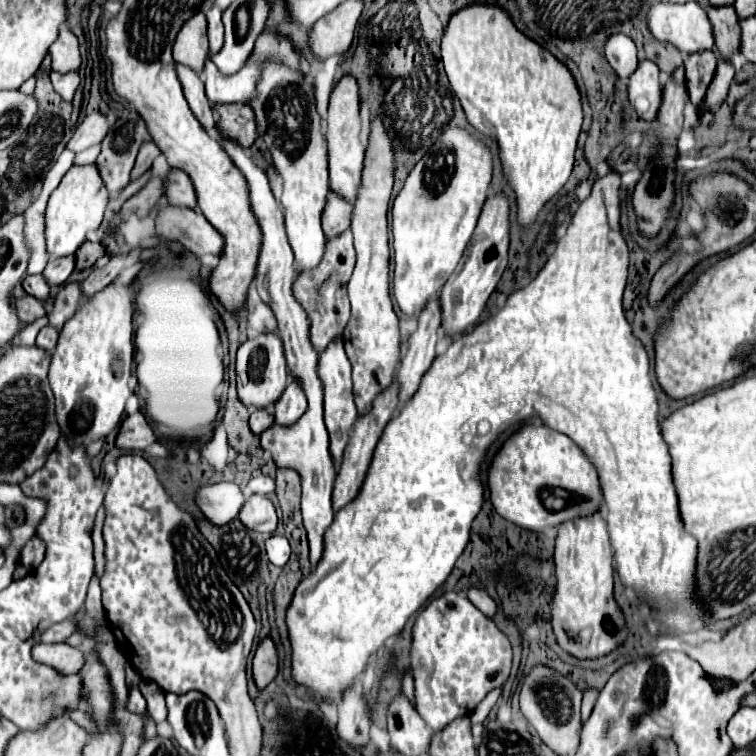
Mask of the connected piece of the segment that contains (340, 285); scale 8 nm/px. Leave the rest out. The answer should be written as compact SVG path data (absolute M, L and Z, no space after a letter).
M344 231L340 237L328 241L326 255L322 257L322 263L318 265L318 271L314 275L306 275L306 279L294 279L294 297L302 303L302 307L308 311L312 327L310 327L310 341L314 343L316 351L322 351L334 335L342 335L346 327L346 317L350 315L350 301L346 297L346 281L349 281L356 262L356 251L353 244L353 235L350 231Z

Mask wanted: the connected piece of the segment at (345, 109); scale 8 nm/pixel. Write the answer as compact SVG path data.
M344 77L330 95L328 105L328 169L330 169L330 189L344 199L346 203L354 205L360 189L362 179L362 163L364 163L364 147L360 141L360 115L358 115L358 87L352 77Z

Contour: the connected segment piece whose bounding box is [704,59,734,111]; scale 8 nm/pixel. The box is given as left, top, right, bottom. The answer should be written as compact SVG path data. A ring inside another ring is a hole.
M718 59L718 67L716 67L714 79L708 87L706 103L704 103L704 107L708 107L708 111L712 111L718 103L722 103L726 99L732 79L734 79L734 65L728 63L728 59Z

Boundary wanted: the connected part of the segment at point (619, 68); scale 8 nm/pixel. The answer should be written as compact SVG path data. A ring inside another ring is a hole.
M622 33L610 35L606 39L604 57L606 57L608 65L614 69L614 73L620 77L622 83L626 83L626 79L630 77L630 71L634 71L634 67L638 67L636 45L630 37L626 37Z

